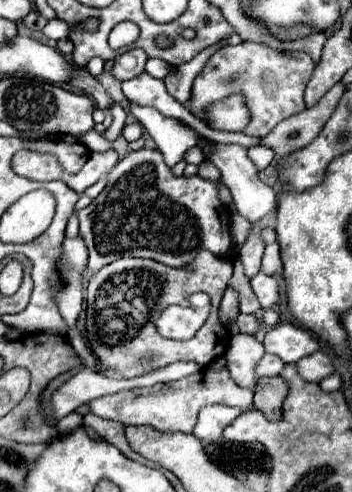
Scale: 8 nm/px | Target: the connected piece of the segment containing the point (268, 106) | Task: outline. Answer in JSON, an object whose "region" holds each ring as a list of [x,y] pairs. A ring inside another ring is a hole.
{"region":[[[244,41],[236,47],[224,45],[220,47],[204,65],[200,75],[194,79],[192,97],[186,105],[186,109],[204,121],[206,111],[212,103],[222,101],[228,97],[228,79],[234,79],[230,85],[236,93],[242,93],[244,103],[250,111],[250,123],[246,125],[244,133],[250,137],[264,137],[268,135],[282,119],[288,119],[290,115],[296,115],[306,109],[304,103],[304,89],[312,77],[316,63],[308,53],[296,51],[278,51],[270,49],[264,43],[250,43]],[[294,89],[294,93],[292,93]]]}

